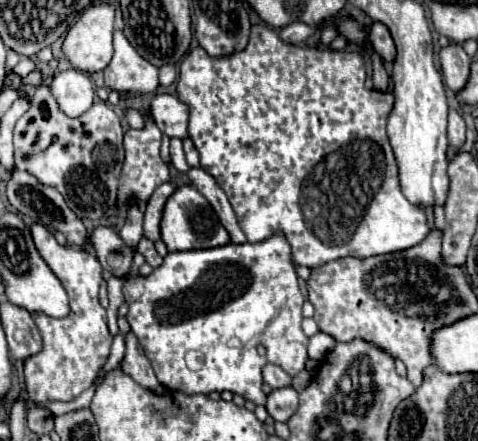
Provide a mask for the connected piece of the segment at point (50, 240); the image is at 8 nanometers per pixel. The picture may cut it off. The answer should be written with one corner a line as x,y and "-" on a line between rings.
32,222
28,228
44,262
60,278
62,286
70,296
70,314
66,318
50,318
44,314
34,314
34,320
44,340
44,348
40,354
30,356
24,362
26,390
30,400
36,404
44,404
50,400
70,402
92,386
98,370
104,366
110,354
112,336
108,334
106,326
106,310
98,302
102,266
98,264
94,254
58,244
54,234
40,222

